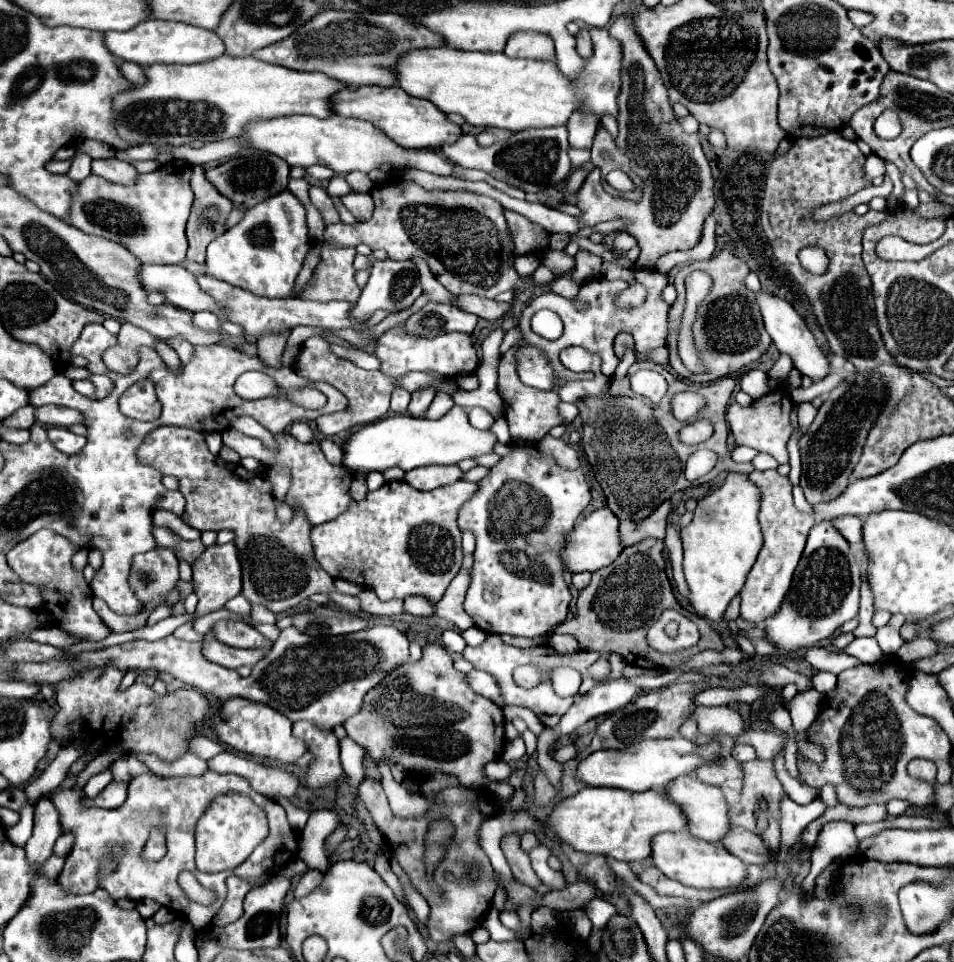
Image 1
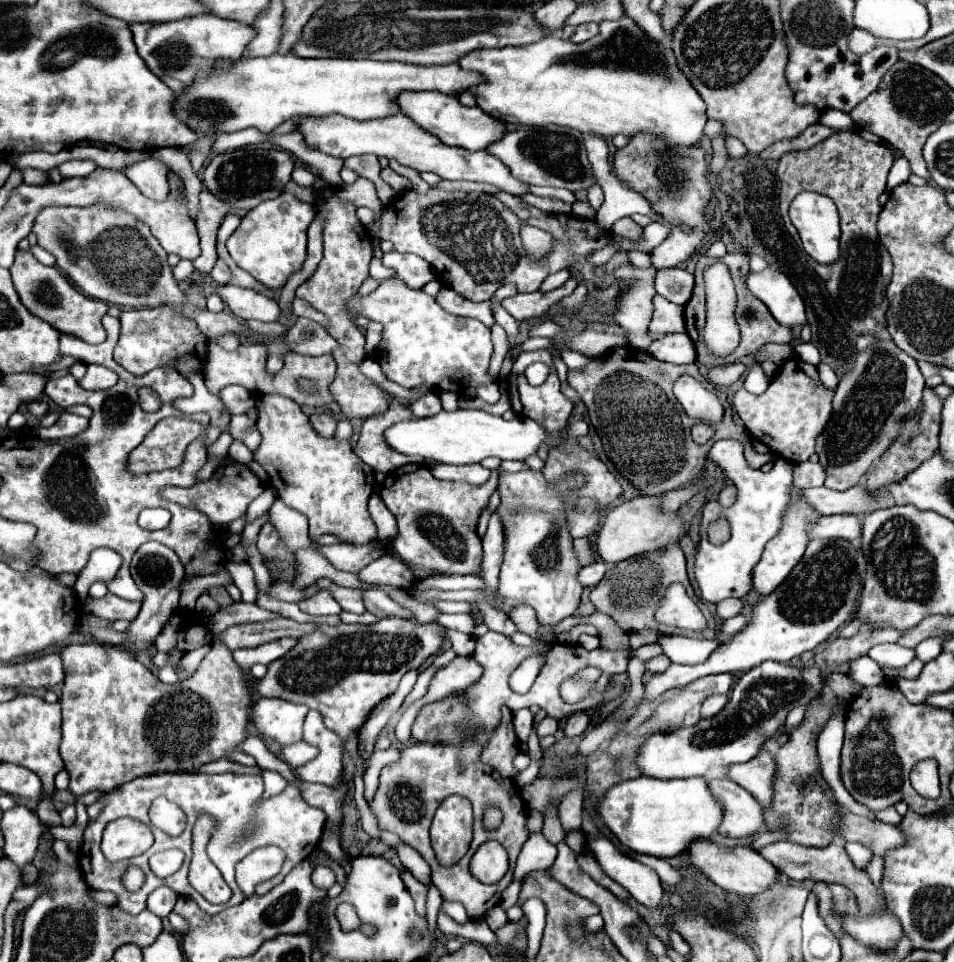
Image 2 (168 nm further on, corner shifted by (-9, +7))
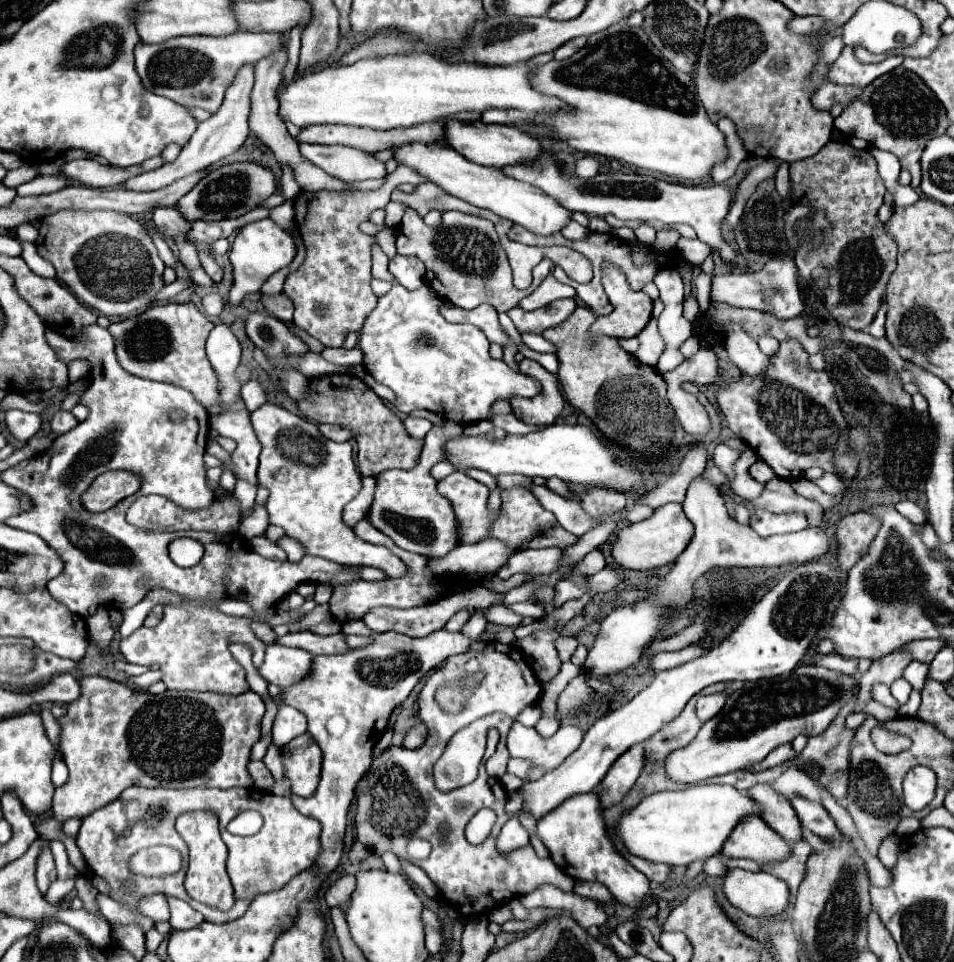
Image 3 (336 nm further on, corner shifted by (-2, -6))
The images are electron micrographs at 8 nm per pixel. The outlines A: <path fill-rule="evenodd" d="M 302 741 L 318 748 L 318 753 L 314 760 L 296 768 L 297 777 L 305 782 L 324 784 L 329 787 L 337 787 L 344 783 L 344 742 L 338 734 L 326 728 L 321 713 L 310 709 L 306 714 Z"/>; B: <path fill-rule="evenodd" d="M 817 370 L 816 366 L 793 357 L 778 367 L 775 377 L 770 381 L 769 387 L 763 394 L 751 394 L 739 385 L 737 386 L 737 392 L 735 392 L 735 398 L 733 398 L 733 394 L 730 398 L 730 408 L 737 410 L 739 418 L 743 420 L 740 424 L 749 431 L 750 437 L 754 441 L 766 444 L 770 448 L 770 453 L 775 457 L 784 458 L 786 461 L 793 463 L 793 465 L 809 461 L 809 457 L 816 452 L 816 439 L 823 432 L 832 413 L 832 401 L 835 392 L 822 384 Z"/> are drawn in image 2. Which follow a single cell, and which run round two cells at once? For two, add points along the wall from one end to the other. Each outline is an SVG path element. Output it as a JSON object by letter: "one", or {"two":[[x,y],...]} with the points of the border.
{"A":"one","B":"one"}

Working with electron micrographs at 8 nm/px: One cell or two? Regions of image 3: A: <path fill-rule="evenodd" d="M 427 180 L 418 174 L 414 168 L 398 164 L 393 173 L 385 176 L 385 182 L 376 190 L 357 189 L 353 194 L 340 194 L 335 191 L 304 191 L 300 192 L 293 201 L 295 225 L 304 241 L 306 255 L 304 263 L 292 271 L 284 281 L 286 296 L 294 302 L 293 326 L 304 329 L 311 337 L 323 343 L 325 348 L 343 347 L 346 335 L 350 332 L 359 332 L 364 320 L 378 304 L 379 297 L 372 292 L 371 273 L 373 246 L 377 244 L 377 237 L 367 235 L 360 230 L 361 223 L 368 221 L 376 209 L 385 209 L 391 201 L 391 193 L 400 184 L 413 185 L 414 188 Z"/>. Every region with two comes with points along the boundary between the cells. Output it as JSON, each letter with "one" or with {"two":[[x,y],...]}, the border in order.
{"A":"one"}

